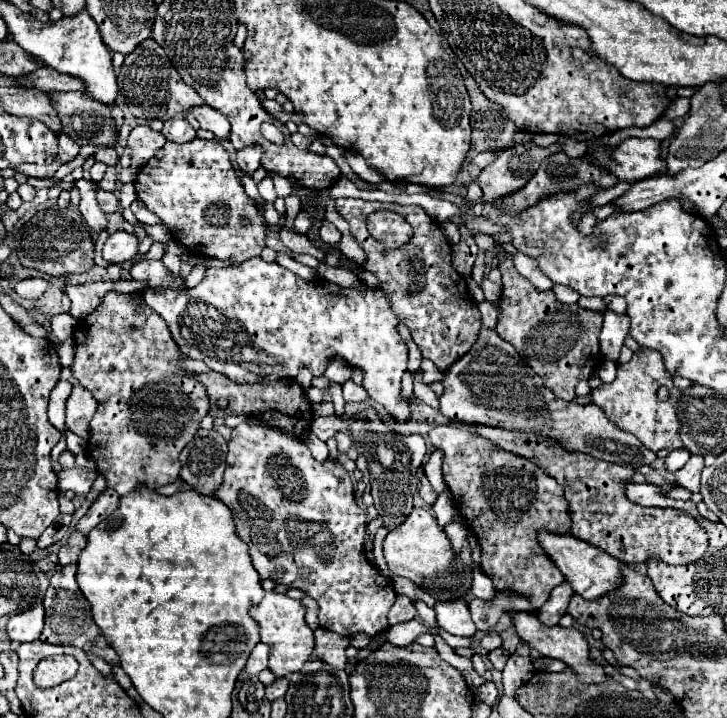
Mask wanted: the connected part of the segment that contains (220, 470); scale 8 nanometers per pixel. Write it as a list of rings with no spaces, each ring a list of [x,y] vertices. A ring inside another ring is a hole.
[[[198,430],[180,454],[180,478],[198,494],[214,496],[222,484],[228,442],[216,430]]]

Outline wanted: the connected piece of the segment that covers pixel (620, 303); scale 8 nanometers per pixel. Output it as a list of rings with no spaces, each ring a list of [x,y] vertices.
[[[610,295],[603,298],[603,301],[609,309],[617,314],[626,313],[627,303],[624,298],[618,295]]]

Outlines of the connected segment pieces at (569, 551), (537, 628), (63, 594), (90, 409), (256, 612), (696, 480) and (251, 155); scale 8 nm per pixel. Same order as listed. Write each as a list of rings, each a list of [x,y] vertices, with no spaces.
[[[538,530],[538,544],[552,558],[552,562],[558,566],[558,570],[564,574],[564,580],[570,582],[572,590],[580,594],[584,600],[594,600],[606,594],[606,590],[612,590],[618,582],[622,582],[620,574],[620,562],[616,558],[610,558],[604,550],[598,550],[596,546],[590,546],[586,542],[578,542],[572,534],[558,536],[546,530]]]
[[[516,612],[512,616],[514,620],[514,626],[516,626],[516,632],[518,636],[534,650],[542,652],[544,656],[550,656],[550,658],[558,658],[562,660],[564,664],[568,664],[572,668],[572,672],[576,676],[582,676],[586,678],[586,684],[602,684],[606,680],[606,672],[604,672],[604,666],[598,664],[592,656],[590,656],[590,648],[588,648],[588,642],[584,638],[584,634],[576,628],[562,628],[562,626],[554,626],[554,628],[546,628],[538,622],[536,614],[534,612]]]
[[[76,564],[60,566],[50,576],[50,586],[48,586],[46,596],[44,596],[44,608],[46,608],[46,626],[40,634],[42,642],[62,644],[62,646],[66,646],[66,644],[76,646],[84,652],[94,652],[94,654],[102,656],[110,666],[120,666],[118,654],[110,648],[110,644],[106,642],[102,630],[98,630],[98,626],[94,624],[90,604],[86,602],[84,594],[80,592],[80,588],[76,584]]]
[[[70,367],[62,368],[60,379],[68,380],[73,384],[72,394],[66,402],[66,427],[76,436],[88,440],[90,420],[98,408],[98,402],[86,388],[80,386],[80,383],[72,376]]]
[[[266,592],[262,602],[250,608],[250,616],[260,626],[262,642],[270,646],[270,664],[268,664],[268,668],[274,672],[276,678],[298,672],[300,666],[312,658],[314,636],[312,636],[310,626],[304,620],[304,612],[306,610],[298,600],[292,600],[286,594],[276,594],[276,592]]]
[[[690,456],[688,464],[674,474],[674,484],[690,490],[692,494],[700,492],[700,472],[702,472],[702,468],[704,468],[704,458],[702,456]]]
[[[250,146],[250,148],[246,148],[246,150],[238,150],[236,152],[236,164],[238,164],[238,168],[244,172],[244,174],[254,174],[258,168],[260,168],[260,162],[258,162],[258,158],[260,158],[260,150],[258,150],[258,146]]]

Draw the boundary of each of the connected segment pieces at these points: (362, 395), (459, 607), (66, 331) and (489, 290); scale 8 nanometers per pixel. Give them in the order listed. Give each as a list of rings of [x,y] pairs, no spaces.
[[[348,380],[348,382],[342,386],[342,390],[344,390],[344,400],[346,400],[346,402],[364,402],[364,400],[370,398],[368,392],[366,392],[362,386],[356,386],[352,380]]]
[[[462,600],[440,602],[434,606],[434,610],[436,610],[438,626],[444,628],[446,632],[450,632],[454,636],[466,636],[466,638],[474,636],[476,626],[470,618],[470,610],[468,610],[466,602],[462,602]]]
[[[69,313],[58,314],[58,316],[52,317],[50,323],[52,332],[54,332],[54,336],[56,336],[58,340],[70,338],[72,334],[74,334],[76,324],[78,324]]]
[[[484,278],[482,280],[482,290],[484,290],[486,298],[490,298],[490,302],[494,302],[494,306],[496,306],[496,302],[500,300],[500,286],[494,284],[494,282],[490,282],[488,278]]]

